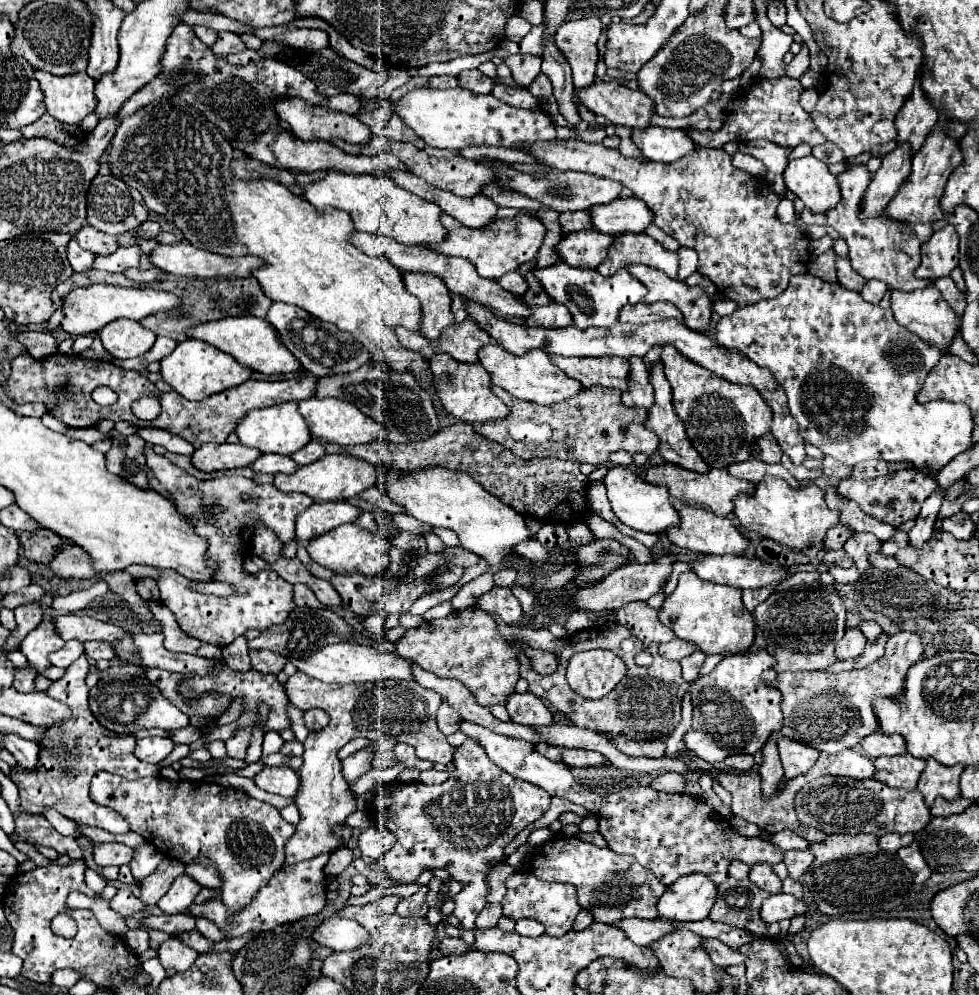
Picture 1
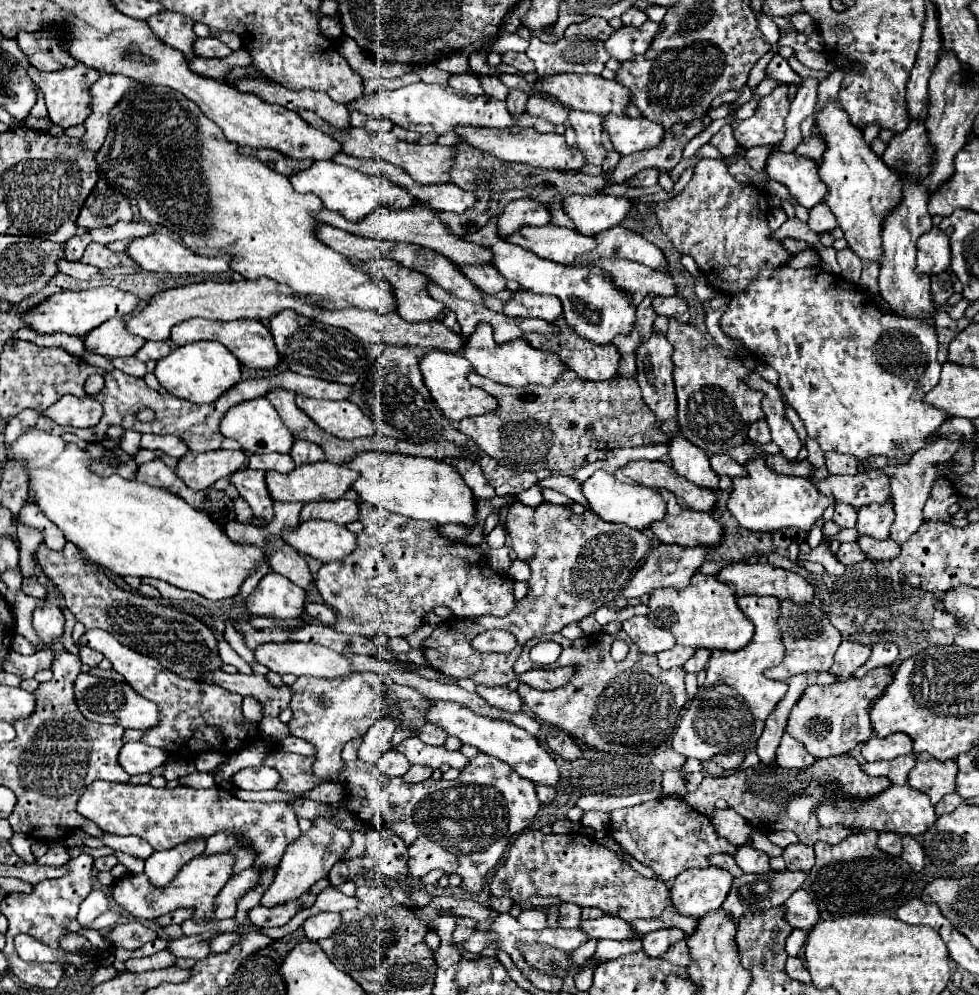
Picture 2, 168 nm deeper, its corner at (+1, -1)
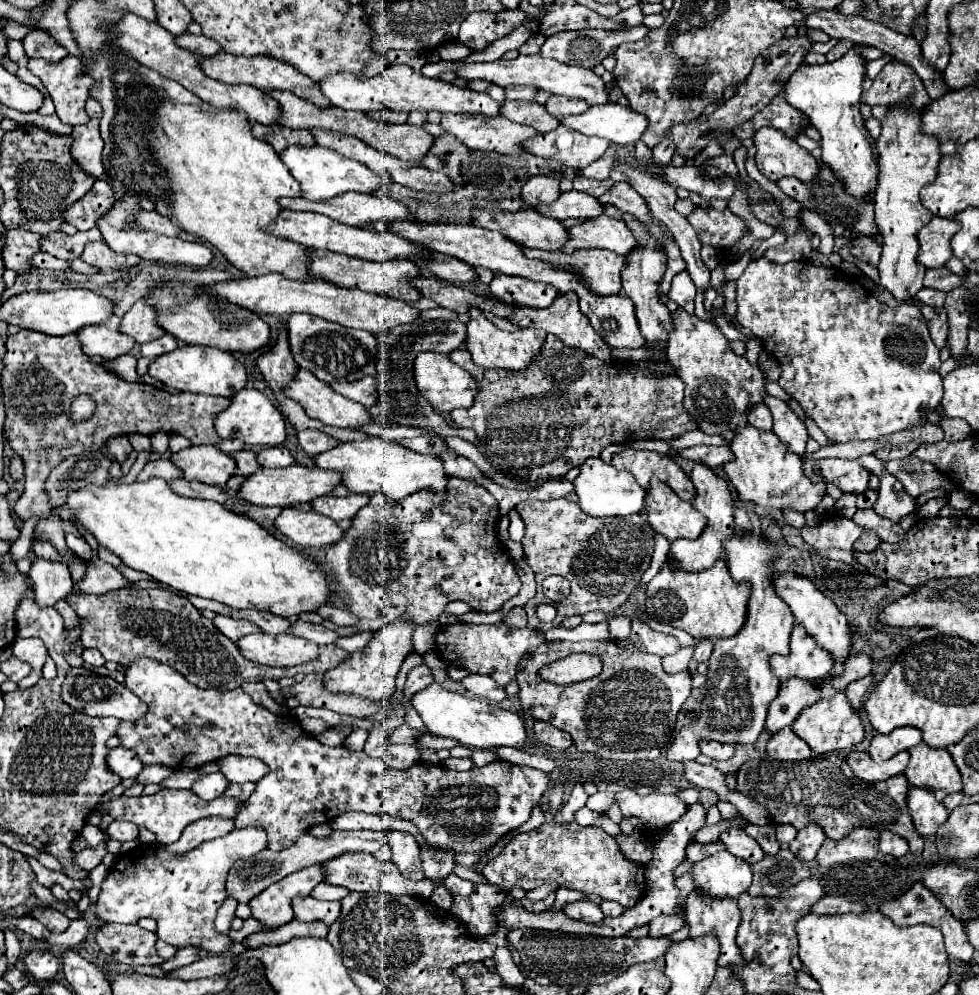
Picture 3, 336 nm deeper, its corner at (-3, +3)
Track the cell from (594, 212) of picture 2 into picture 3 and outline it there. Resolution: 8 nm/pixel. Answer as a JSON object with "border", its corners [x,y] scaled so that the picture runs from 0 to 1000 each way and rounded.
{"border":[[[584,190],[580,194],[572,194],[572,198],[564,206],[552,206],[550,212],[570,222],[576,222],[582,218],[599,222],[599,220],[613,218],[617,214],[617,206],[609,198]]]}

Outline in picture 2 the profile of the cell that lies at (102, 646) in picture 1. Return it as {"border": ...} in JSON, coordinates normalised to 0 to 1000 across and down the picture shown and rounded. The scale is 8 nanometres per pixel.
{"border":[[[82,650],[82,664],[88,666],[90,670],[100,670],[100,666],[106,662],[104,656],[92,652],[92,650]]]}

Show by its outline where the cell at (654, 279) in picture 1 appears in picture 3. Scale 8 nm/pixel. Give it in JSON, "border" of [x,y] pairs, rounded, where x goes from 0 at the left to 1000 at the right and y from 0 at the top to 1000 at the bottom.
{"border":[[[535,250],[537,258],[556,260],[568,268],[584,270],[601,282],[601,288],[609,296],[633,296],[633,274],[639,266],[639,258],[633,258],[629,254],[621,254],[617,250],[594,250],[584,256],[578,256],[574,252],[560,254],[552,250]]]}

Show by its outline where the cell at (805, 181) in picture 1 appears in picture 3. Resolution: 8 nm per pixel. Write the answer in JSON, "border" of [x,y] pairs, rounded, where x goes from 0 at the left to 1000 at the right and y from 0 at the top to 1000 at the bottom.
{"border":[[[776,130],[772,136],[770,136],[770,146],[774,150],[772,154],[772,166],[776,170],[776,174],[780,178],[784,178],[787,182],[795,182],[799,178],[813,178],[817,182],[831,182],[834,180],[834,174],[838,172],[838,166],[836,162],[823,152],[819,150],[811,140],[803,138],[801,134],[795,134],[793,130]]]}

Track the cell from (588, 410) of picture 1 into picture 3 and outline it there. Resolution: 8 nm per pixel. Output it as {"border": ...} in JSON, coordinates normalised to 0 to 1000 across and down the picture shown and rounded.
{"border":[[[560,337],[554,355],[537,373],[517,373],[517,371],[490,371],[484,367],[476,351],[466,351],[460,361],[476,371],[488,383],[488,397],[480,411],[464,411],[460,421],[466,429],[484,431],[490,441],[492,457],[513,475],[521,475],[527,481],[554,487],[562,481],[576,479],[584,469],[592,467],[601,459],[611,459],[613,453],[623,445],[648,445],[652,441],[686,441],[701,433],[709,433],[711,425],[703,419],[697,407],[699,385],[691,373],[676,365],[680,373],[678,381],[670,381],[664,375],[662,363],[609,363],[592,351],[578,349],[570,339]]]}

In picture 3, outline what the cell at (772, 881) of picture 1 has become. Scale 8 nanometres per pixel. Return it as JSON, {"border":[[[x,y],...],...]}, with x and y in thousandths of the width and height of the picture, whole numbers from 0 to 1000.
{"border":[[[744,833],[735,839],[735,845],[744,851],[748,859],[764,865],[766,869],[772,869],[774,865],[780,863],[778,851],[772,847],[772,843],[762,839],[760,833]]]}

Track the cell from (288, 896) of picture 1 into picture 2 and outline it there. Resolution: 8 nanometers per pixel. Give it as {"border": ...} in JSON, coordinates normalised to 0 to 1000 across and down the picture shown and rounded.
{"border":[[[313,897],[311,902],[306,902],[302,906],[296,906],[292,910],[284,910],[284,912],[261,910],[261,912],[255,914],[255,926],[261,932],[288,932],[306,916],[308,908],[321,910],[321,906],[323,906],[323,902],[319,897]]]}

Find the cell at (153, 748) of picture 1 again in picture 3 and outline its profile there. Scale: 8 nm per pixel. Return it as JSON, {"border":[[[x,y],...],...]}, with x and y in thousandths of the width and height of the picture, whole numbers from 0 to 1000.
{"border":[[[116,751],[110,757],[110,771],[125,783],[139,783],[147,773],[147,767],[135,757],[135,753]]]}

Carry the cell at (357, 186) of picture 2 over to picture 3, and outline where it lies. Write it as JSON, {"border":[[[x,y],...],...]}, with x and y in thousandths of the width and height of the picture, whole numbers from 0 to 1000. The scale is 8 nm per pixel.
{"border":[[[327,146],[321,148],[294,148],[290,154],[286,154],[286,160],[296,170],[296,174],[306,182],[308,196],[317,202],[335,202],[339,198],[345,198],[347,194],[366,192],[366,194],[386,194],[392,188],[400,186],[400,180],[394,176],[380,174],[380,170],[374,170],[372,164],[353,160],[351,156],[345,156],[343,152],[331,150]]]}

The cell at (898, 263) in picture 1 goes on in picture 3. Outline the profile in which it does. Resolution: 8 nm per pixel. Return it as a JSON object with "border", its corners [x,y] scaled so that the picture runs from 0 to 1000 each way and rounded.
{"border":[[[874,45],[852,63],[819,65],[801,83],[801,93],[803,102],[817,110],[838,132],[840,164],[854,174],[854,180],[860,182],[862,192],[868,198],[885,198],[891,202],[897,190],[897,154],[895,144],[883,128],[883,120],[878,116],[880,79],[885,73],[883,63],[885,61],[878,57],[878,45]]]}

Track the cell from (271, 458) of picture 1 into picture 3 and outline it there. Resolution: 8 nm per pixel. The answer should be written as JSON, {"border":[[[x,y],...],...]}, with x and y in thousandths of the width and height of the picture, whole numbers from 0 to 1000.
{"border":[[[272,449],[264,455],[264,465],[268,469],[294,469],[300,465],[300,459],[290,449]]]}

